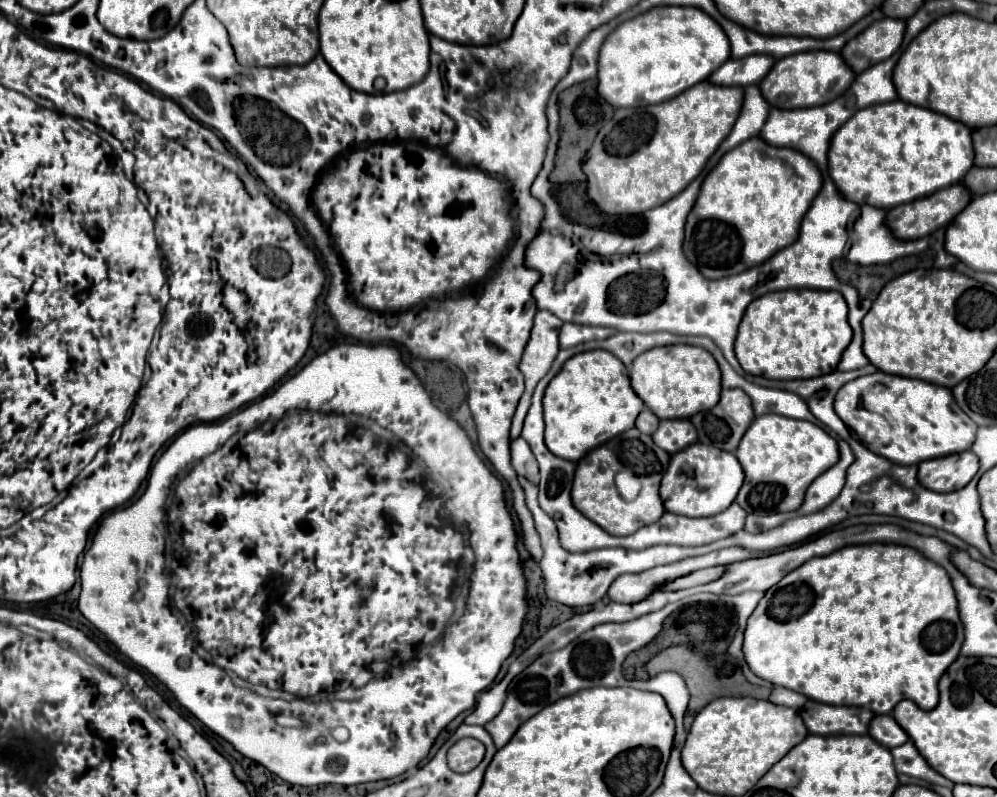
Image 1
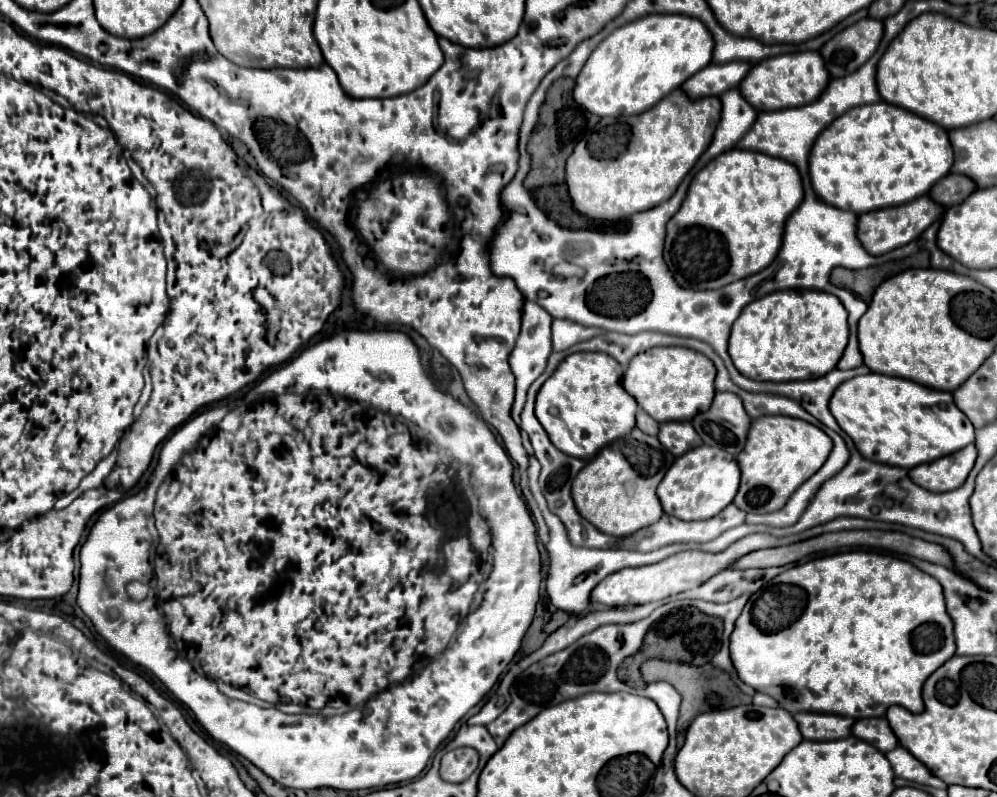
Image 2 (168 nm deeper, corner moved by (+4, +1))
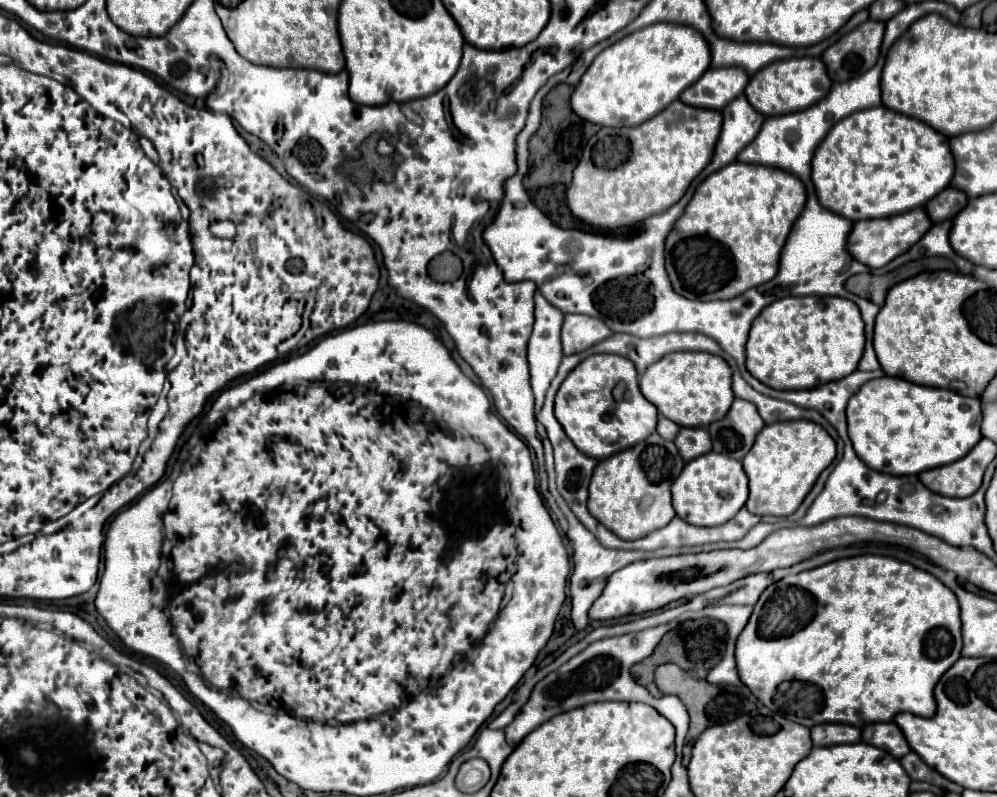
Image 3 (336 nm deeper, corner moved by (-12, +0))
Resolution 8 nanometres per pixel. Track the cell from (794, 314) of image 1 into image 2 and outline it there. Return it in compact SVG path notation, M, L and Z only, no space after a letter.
M774 291L748 303L732 325L730 357L736 369L758 381L816 379L836 369L848 343L846 309L836 295L824 291Z

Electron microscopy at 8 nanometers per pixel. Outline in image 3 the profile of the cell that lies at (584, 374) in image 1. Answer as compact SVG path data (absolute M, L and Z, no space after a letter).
M594 354L582 360L562 382L554 412L574 446L596 460L636 446L656 430L658 422L656 406L640 394L634 364L618 354Z

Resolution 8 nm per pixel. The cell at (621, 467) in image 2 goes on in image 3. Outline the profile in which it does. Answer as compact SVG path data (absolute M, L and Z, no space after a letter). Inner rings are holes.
M654 432L644 442L598 462L590 480L588 510L600 524L604 524L622 540L638 540L658 528L664 528L676 516L670 504L670 486L682 468L684 460L680 458L674 442L662 440ZM646 496L652 498L652 504L642 508L640 502Z

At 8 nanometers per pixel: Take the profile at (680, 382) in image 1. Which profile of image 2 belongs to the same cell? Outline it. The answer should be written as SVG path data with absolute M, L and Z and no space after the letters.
M656 347L638 353L624 373L624 389L650 415L662 421L690 421L696 413L708 409L714 399L714 363L688 347Z

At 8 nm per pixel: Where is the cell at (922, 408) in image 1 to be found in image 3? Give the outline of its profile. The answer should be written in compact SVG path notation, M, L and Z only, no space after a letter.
M900 378L868 380L848 402L848 436L858 458L872 470L912 476L956 462L980 442L980 398L960 396L944 388L926 388Z

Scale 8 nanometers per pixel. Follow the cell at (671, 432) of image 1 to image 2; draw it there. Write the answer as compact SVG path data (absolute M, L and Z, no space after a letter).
M688 421L660 423L660 431L656 437L674 457L680 457L686 451L690 451L702 443L698 433L694 431L694 427Z

